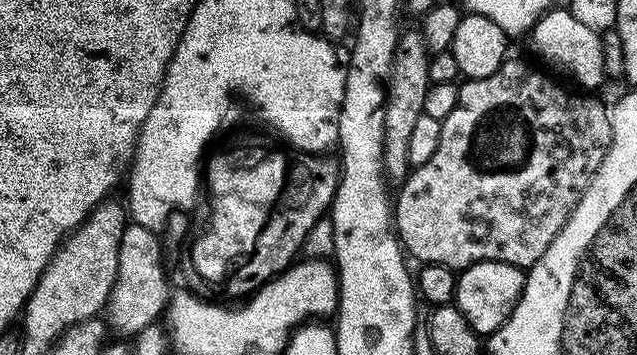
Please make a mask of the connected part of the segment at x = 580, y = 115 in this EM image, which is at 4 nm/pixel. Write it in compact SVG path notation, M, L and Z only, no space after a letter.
M508 58L503 61L501 67L498 68L493 74L489 74L485 78L477 78L476 80L464 79L462 83L458 85L459 97L457 98L457 104L453 107L451 113L448 114L442 120L443 129L441 130L440 144L437 146L437 150L434 151L433 156L429 158L424 165L416 167L414 171L402 181L399 196L397 192L397 199L393 204L393 211L395 214L395 222L397 225L397 231L399 233L399 239L406 251L419 259L419 262L426 264L443 264L445 267L452 270L462 270L469 267L473 263L481 263L484 260L496 260L501 263L511 263L515 267L522 268L524 270L530 270L535 263L540 260L545 254L545 250L549 250L549 246L553 242L553 238L557 238L557 234L561 234L561 230L567 225L567 219L570 218L575 212L575 207L581 202L581 198L585 194L585 190L591 185L591 179L599 172L599 167L603 164L603 159L607 156L607 151L611 149L611 113L608 105L603 105L601 101L595 97L595 94L584 94L582 91L574 90L570 92L563 84L558 84L551 76L546 76L539 68L534 68L531 64L526 64L523 60L514 60L514 58Z

